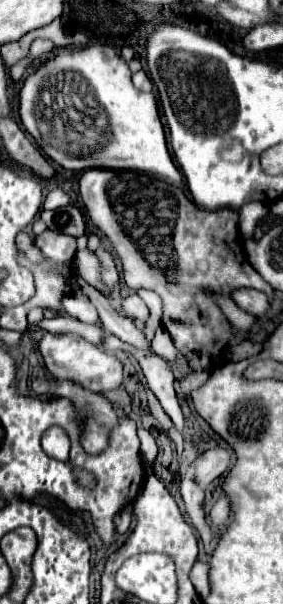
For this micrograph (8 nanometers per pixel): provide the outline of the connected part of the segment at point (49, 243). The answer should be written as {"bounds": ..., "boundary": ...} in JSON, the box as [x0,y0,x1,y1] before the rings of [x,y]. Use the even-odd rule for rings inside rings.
{"bounds":[35,231,77,263],"boundary":[[[43,231],[41,235],[35,237],[35,243],[45,253],[45,257],[53,263],[67,263],[77,253],[75,237],[53,233],[53,231]]]}

